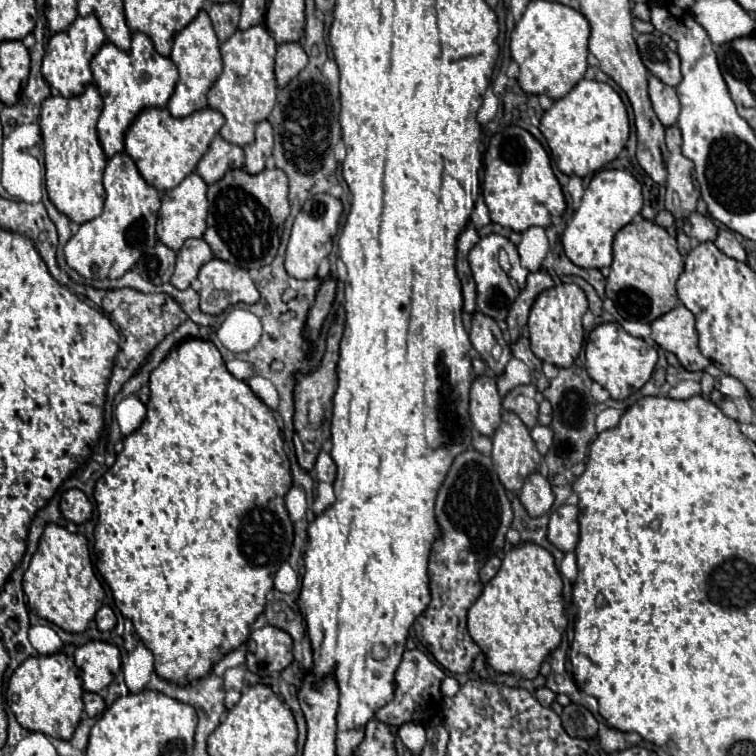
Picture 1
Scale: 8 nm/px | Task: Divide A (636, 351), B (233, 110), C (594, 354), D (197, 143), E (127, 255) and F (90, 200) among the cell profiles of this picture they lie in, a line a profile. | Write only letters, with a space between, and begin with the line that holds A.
A C
B
D
E
F

